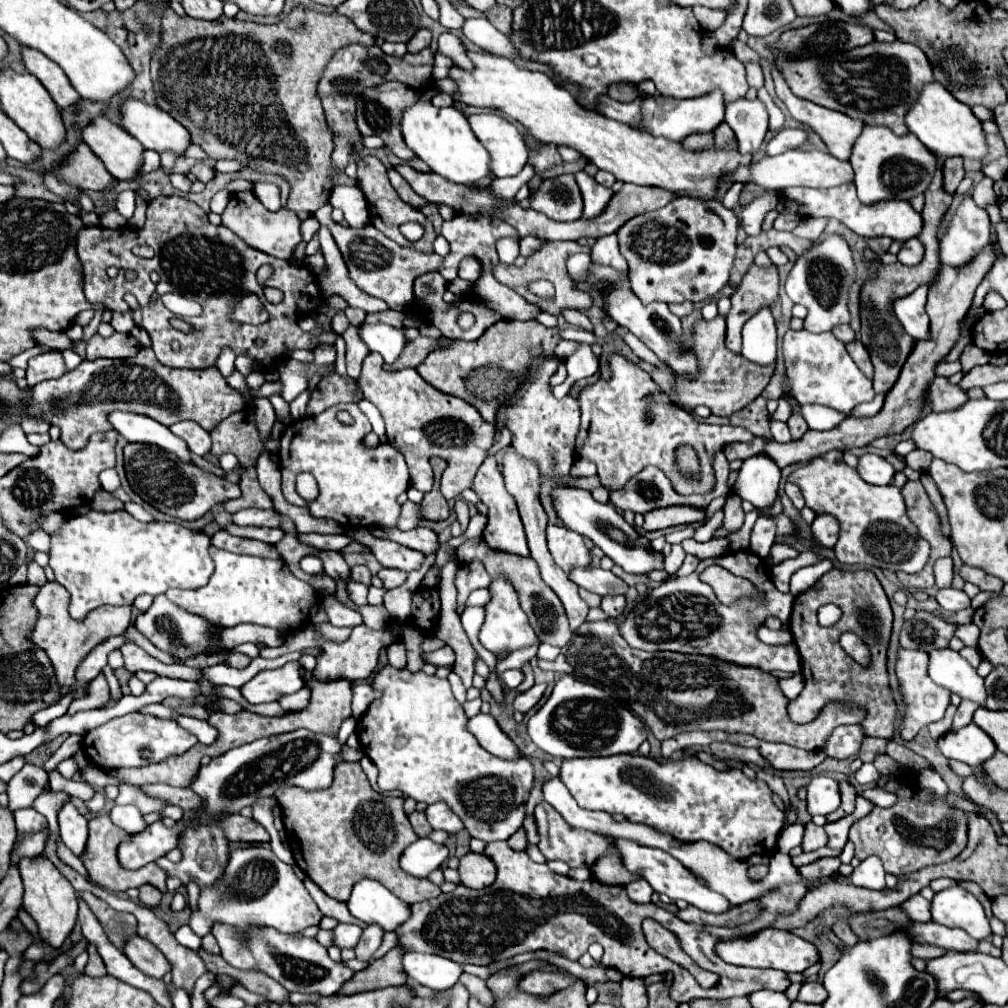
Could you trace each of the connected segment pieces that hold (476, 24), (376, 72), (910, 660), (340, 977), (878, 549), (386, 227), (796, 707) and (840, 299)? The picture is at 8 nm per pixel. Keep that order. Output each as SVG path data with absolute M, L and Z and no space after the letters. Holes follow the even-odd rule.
M485 17L483 19L467 19L463 23L461 31L469 41L479 45L483 51L491 51L495 55L509 57L521 67L527 67L527 69L533 69L533 71L543 71L543 73L547 73L551 77L551 69L547 65L541 65L541 63L535 65L535 61L523 61L517 55L517 51L513 49L513 45L509 43L509 39L501 31L497 31Z
M345 45L341 47L331 61L327 63L327 67L321 73L321 79L317 83L317 93L323 101L323 109L327 115L327 121L335 133L335 151L333 151L333 163L335 169L343 171L345 165L351 159L359 159L361 151L363 151L363 143L361 143L361 133L357 129L355 123L355 95L361 93L367 87L375 87L383 81L401 81L407 83L411 89L415 91L423 91L429 83L433 85L433 77L431 77L431 69L433 69L433 53L431 49L423 49L419 53L405 53L403 57L391 57L385 55L377 45L365 47L365 45Z
M899 647L899 651L897 651L895 673L899 679L899 691L901 691L901 697L905 703L905 715L899 725L899 733L905 741L911 741L919 733L921 727L927 727L927 725L939 721L945 715L945 709L949 705L951 693L947 689L935 685L935 681L931 681L929 673L927 673L927 661L929 661L929 655L923 651L903 649L903 647Z
M215 925L213 935L221 947L221 957L237 969L257 969L279 981L287 991L335 995L355 975L353 969L343 963L335 963L327 957L327 949L315 939L297 939L291 935L277 933L275 929L253 929L249 939L241 941L235 929L227 925Z
M829 451L811 459L807 465L795 469L787 481L801 489L807 507L813 509L815 515L827 513L839 521L839 541L833 549L839 563L879 567L893 573L919 573L925 567L929 545L919 537L913 521L909 521L899 487L865 483L853 467L843 463L841 451Z
M365 155L365 157L361 157L361 159L357 161L357 181L359 181L359 189L363 191L363 195L365 195L367 203L369 203L371 223L373 223L379 231L383 231L383 235L387 235L389 239L393 239L393 241L399 243L399 245L411 245L413 249L423 251L423 253L431 253L431 251L433 251L433 249L431 249L431 243L433 243L433 239L435 239L435 229L433 229L433 225L427 221L427 217L425 217L419 209L415 209L415 207L407 205L405 201L401 201L401 197L395 193L393 185L389 183L389 177L387 177L387 169L385 169L385 165L383 165L377 157L373 157L373 155ZM407 221L421 223L423 229L425 229L423 237L417 239L415 243L407 241L407 239L401 235L401 231L399 231L399 227L401 227L403 223L407 223Z
M831 569L827 571L813 587L809 587L807 591L803 591L801 595L795 597L795 605L793 605L793 613L789 619L789 631L795 639L797 651L801 655L801 675L805 679L805 687L801 691L801 695L797 699L793 699L787 707L789 717L793 723L809 723L813 721L821 709L831 703L831 701L839 701L841 705L859 705L865 711L865 719L859 723L863 727L863 733L867 737L893 737L895 731L895 713L897 713L897 705L891 697L891 689L889 689L889 677L887 677L887 645L889 645L889 635L891 635L891 623L893 623L893 611L889 605L889 599L881 587L881 583L877 581L877 577L871 571L843 571L841 569ZM833 603L843 611L843 617L837 621L837 625L831 627L821 627L817 623L817 609L821 605ZM845 631L853 631L857 633L871 649L871 667L861 667L857 665L847 653L843 653L841 645L839 645L839 637Z
M829 235L821 245L813 245L797 259L795 267L787 275L785 289L787 295L793 299L793 303L801 303L809 311L803 327L811 333L823 333L831 331L831 327L835 325L849 323L847 293L853 281L855 281L855 267L849 245L843 241L843 237Z

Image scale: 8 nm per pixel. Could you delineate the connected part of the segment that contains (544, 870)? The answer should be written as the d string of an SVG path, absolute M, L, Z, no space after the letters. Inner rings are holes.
M507 841L487 843L483 855L495 861L495 883L479 891L457 885L453 893L441 893L435 899L411 905L411 917L407 919L407 923L395 929L395 935L399 939L397 945L403 949L403 953L435 953L461 965L489 965L493 961L511 959L525 951L545 949L577 961L591 943L599 943L605 949L601 963L617 969L625 977L673 973L671 999L675 999L677 1003L689 1003L693 999L719 1001L737 995L749 995L759 989L785 991L791 985L789 975L779 973L777 969L745 969L727 965L713 951L713 947L723 939L713 935L715 927L683 923L677 915L653 903L633 903L627 897L625 887L603 885L597 883L597 879L575 881L563 875L555 875L547 865L531 861L525 851L513 851ZM645 917L665 923L665 929L681 939L681 949L689 957L693 957L693 961L701 969L717 973L719 981L725 983L725 989L717 989L717 985L715 989L703 989L687 969L653 951L641 931L641 923Z

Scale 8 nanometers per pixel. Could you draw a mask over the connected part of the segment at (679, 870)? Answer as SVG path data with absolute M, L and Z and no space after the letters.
M617 839L615 841L615 847L619 851L619 857L621 857L621 863L623 867L629 871L629 873L635 873L639 877L643 877L651 887L653 891L657 893L663 893L667 897L671 897L673 901L677 899L683 899L687 901L689 905L695 905L707 913L725 913L727 909L731 909L731 903L715 893L713 889L707 889L703 887L687 867L683 867L675 857L671 857L669 853L661 851L661 849L651 849L651 847L645 847L645 845L639 845L635 841L627 841L627 839Z

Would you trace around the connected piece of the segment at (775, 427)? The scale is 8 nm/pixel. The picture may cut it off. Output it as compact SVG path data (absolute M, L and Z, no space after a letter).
M771 421L771 433L773 433L773 439L779 441L779 443L791 441L791 433L789 433L789 429L783 421Z

